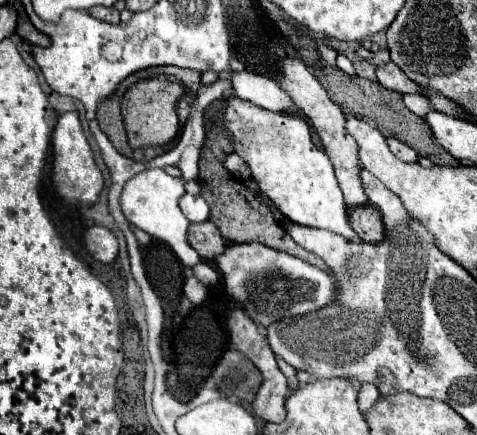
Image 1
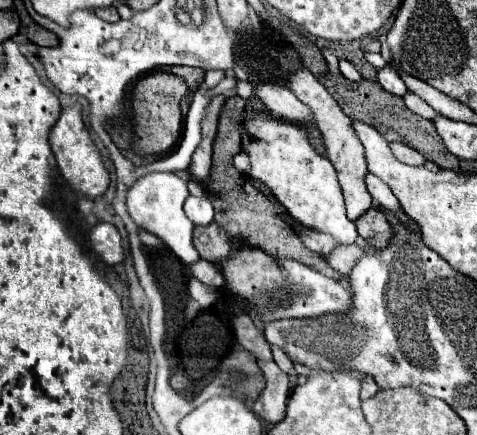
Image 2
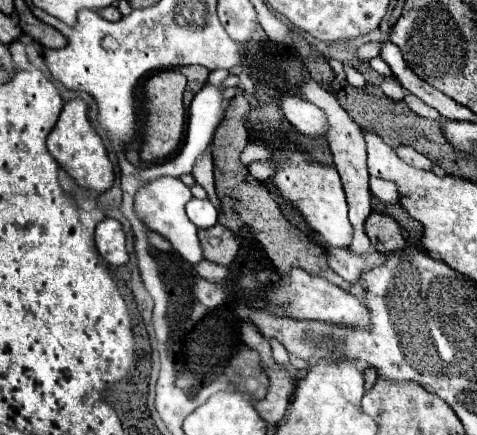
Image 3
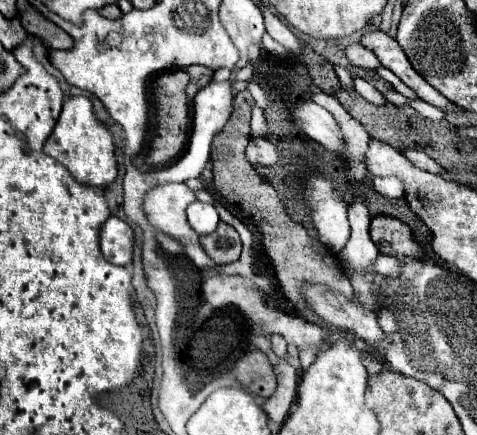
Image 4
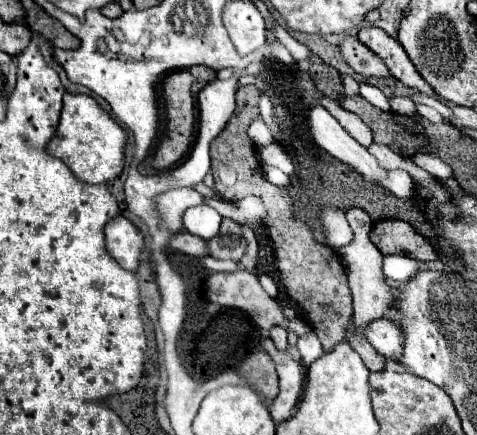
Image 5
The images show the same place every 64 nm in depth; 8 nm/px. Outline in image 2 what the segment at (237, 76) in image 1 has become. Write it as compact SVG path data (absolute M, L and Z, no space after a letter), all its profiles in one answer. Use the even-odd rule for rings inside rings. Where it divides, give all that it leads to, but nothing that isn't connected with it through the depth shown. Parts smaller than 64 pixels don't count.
M238 82L236 86L238 96L242 96L244 100L256 96L260 98L268 110L272 110L276 116L282 116L288 122L294 122L298 126L314 126L314 116L312 116L312 108L308 108L304 102L300 102L288 88L280 88L280 86L272 86L272 84L262 84L258 88L254 88L250 82Z

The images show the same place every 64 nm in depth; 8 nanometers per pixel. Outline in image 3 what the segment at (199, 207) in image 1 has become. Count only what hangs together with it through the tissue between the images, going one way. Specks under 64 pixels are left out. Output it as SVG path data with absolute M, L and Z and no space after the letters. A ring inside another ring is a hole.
M198 198L190 200L186 204L186 214L198 230L208 230L218 222L218 212L210 204L210 200L198 200Z

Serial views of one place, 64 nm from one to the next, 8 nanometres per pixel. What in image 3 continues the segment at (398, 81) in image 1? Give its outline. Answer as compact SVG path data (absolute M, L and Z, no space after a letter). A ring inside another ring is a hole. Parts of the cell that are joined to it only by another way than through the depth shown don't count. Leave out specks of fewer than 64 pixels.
M384 78L384 82L382 82L382 92L392 100L402 100L404 96L406 96L406 90L400 86L400 84L396 84L396 80L394 78Z

